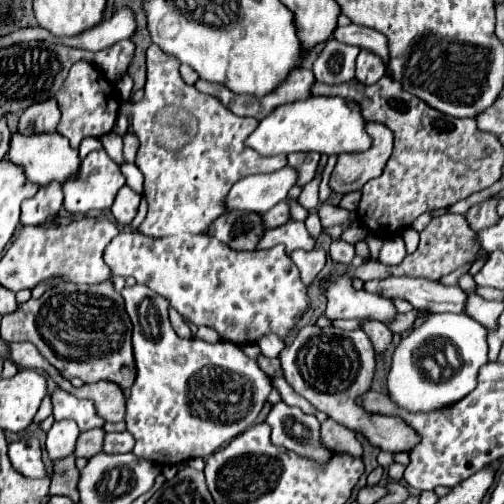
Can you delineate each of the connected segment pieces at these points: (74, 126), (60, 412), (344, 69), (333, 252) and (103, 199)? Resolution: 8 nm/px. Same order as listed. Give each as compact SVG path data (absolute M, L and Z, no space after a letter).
M77 61L71 71L69 77L65 79L61 91L55 95L55 99L59 101L59 109L61 109L61 121L57 125L57 133L61 133L63 137L67 137L71 141L73 149L79 149L79 143L87 137L101 137L105 133L109 133L117 121L117 113L119 113L119 105L121 105L121 97L117 93L117 89L113 87L111 81L107 81L99 69L95 69L91 63L87 61Z
M57 389L53 393L53 415L57 421L61 419L77 421L81 431L89 431L105 425L105 419L97 413L95 403L91 399L77 399L75 395L63 389Z
M335 39L327 41L313 63L315 79L327 85L351 81L355 77L355 59L359 51L361 49L357 49L357 45L339 43Z
M337 239L337 241L333 241L333 243L331 243L329 255L331 255L331 259L333 259L335 263L349 265L349 263L351 263L351 259L355 257L355 247L353 247L353 245L349 245L349 243L345 243L345 241L341 241L341 239Z
M93 151L85 157L81 163L81 169L77 171L77 177L73 175L63 183L65 193L65 209L75 215L87 215L89 211L105 211L113 205L113 199L119 191L119 187L125 183L125 177L119 171L119 165L105 153L105 151Z

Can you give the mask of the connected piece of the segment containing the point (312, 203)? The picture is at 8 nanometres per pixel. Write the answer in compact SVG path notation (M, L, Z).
M316 177L314 180L304 186L303 191L298 197L299 203L308 211L319 205L319 184L322 177Z

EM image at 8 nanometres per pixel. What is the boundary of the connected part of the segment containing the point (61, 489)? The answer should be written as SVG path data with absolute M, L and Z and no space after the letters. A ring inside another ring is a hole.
M65 457L61 461L55 461L51 495L69 495L75 501L79 497L77 481L79 481L79 469L75 467L75 457Z

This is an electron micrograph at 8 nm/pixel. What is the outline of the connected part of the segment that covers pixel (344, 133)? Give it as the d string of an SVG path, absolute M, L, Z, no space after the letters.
M307 97L307 99L299 99L287 105L279 105L273 109L273 113L269 113L259 127L249 135L247 145L253 147L257 153L261 155L287 155L293 151L317 151L317 153L347 153L347 151L365 151L371 147L371 137L365 131L365 117L361 115L361 105L359 103L351 103L343 97Z

